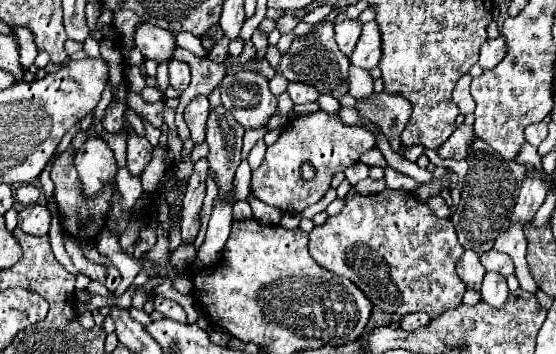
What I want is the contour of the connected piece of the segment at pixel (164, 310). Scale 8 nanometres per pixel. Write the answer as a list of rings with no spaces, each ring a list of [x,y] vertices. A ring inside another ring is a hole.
[[[155,294],[153,302],[155,302],[155,310],[159,310],[163,316],[167,316],[167,318],[171,318],[175,322],[185,322],[185,318],[187,318],[185,310],[177,302],[167,300],[167,298],[159,296],[159,294]]]

